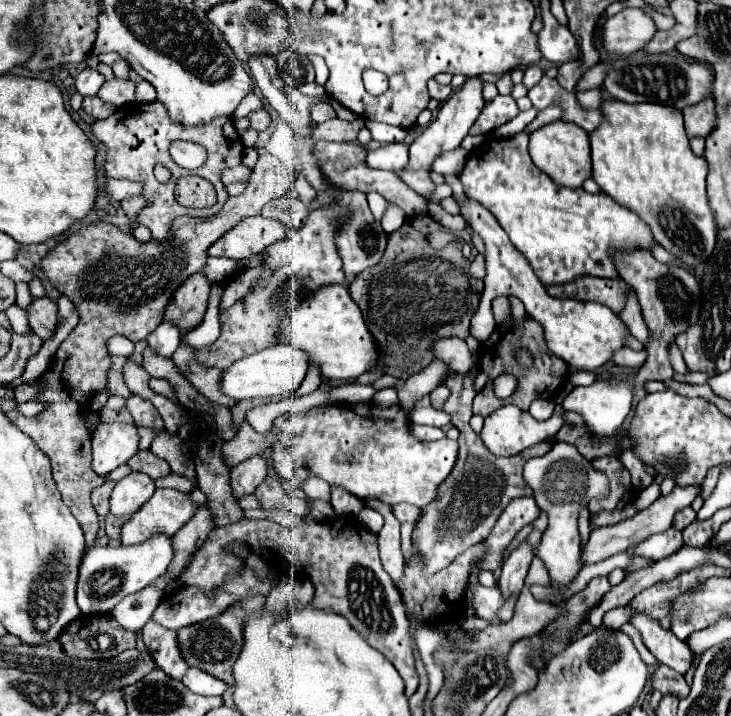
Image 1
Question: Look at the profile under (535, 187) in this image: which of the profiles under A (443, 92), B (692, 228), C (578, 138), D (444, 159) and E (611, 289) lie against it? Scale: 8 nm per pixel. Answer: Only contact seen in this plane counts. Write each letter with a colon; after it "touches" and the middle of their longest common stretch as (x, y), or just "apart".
A: apart
B: touches (631, 211)
C: touches (543, 171)
D: touches (465, 164)
E: touches (580, 275)

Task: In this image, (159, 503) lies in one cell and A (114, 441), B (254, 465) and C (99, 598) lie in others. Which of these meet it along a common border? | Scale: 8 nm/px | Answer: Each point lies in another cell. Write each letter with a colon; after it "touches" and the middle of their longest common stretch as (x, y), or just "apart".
A: apart
B: apart
C: touches (147, 538)

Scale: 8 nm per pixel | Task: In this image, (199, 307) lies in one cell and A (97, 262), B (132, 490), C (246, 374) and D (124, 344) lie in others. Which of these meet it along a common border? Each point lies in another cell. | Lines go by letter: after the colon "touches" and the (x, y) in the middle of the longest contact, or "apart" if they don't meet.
A: touches (175, 291)
B: apart
C: apart
D: apart

